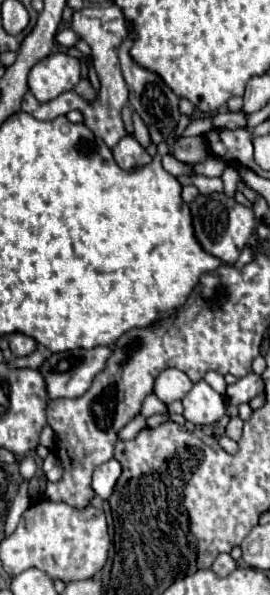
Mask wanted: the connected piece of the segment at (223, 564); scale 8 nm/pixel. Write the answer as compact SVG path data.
M221 553L215 563L211 565L211 569L219 575L219 577L225 577L225 575L231 575L235 569L237 569L237 563L233 561L233 557L229 553Z

